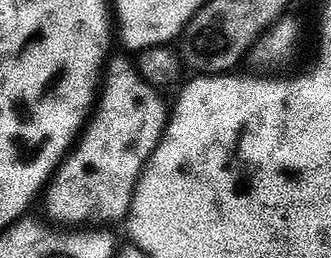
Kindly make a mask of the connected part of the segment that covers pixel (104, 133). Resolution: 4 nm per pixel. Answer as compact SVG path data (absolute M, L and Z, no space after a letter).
M113 59L106 68L106 83L98 100L98 107L85 127L78 143L73 147L64 165L70 172L90 170L90 180L100 186L116 182L130 182L130 190L136 190L140 173L148 164L170 119L170 108L160 97L160 88L145 80L135 63L123 64Z

